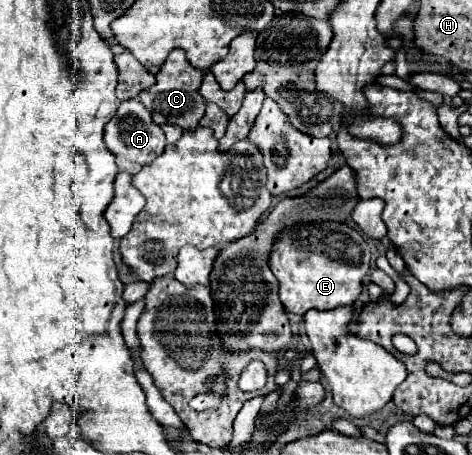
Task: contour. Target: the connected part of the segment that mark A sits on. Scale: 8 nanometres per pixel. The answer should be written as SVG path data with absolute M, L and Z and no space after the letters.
M124 102L124 108L106 124L104 142L112 154L140 166L150 164L166 146L164 132L152 122L150 112L148 118L140 118L136 108L130 108L130 102Z

